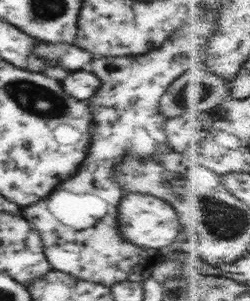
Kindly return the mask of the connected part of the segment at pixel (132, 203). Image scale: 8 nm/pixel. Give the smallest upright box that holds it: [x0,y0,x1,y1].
[117,193,181,249]

